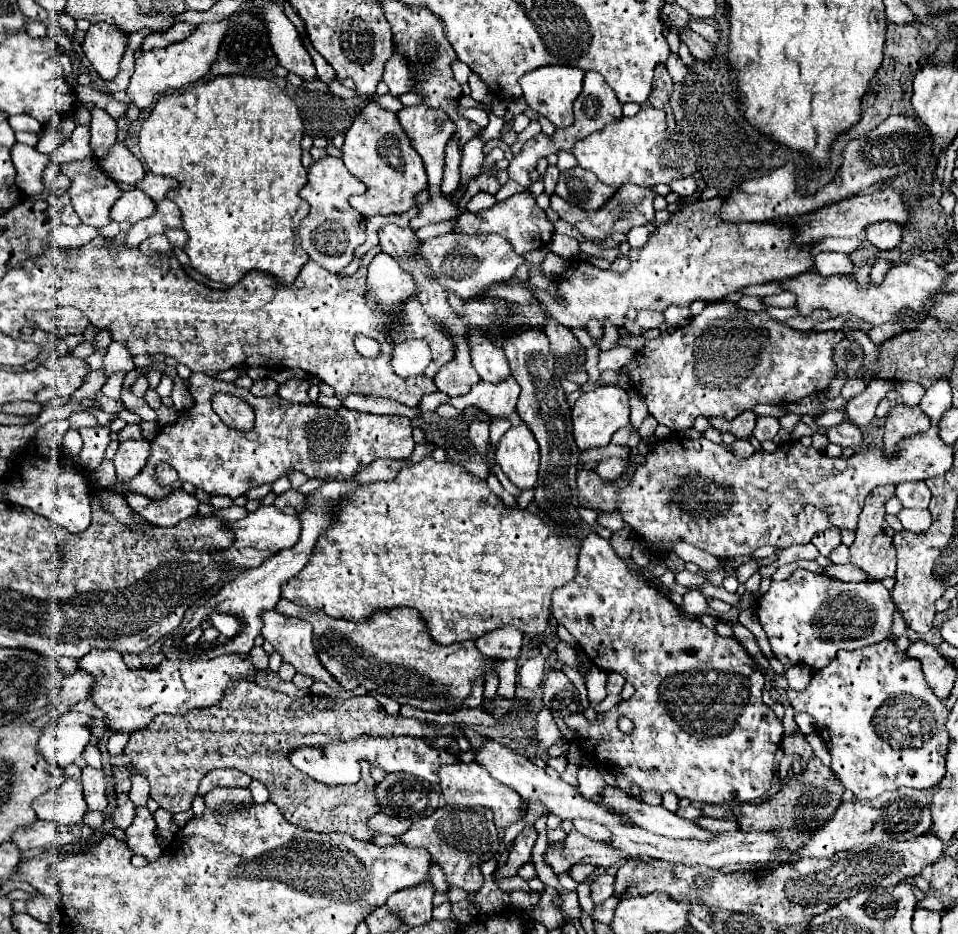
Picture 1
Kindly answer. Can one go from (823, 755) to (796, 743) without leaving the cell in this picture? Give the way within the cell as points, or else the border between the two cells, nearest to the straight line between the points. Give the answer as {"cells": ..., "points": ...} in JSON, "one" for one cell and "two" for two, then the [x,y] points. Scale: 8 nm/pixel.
{"cells":"two","points":[[806,736],[806,739],[808,740],[810,747],[812,747],[813,756]]}

